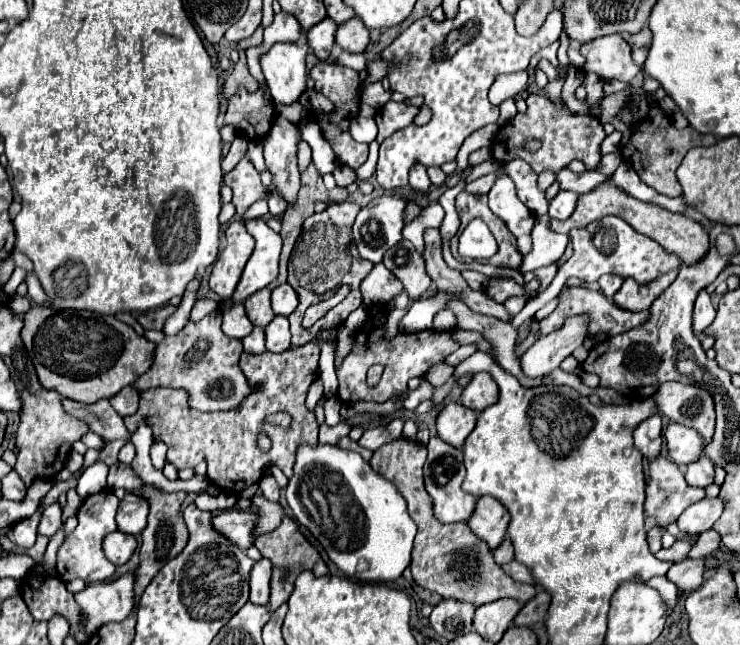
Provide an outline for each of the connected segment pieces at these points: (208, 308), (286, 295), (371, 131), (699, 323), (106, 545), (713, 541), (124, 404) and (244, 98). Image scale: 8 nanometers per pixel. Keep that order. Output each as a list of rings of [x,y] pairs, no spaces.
[[[197,299],[193,311],[191,311],[191,321],[199,321],[203,319],[205,315],[209,315],[213,309],[217,309],[219,303],[213,301],[213,299]]]
[[[283,283],[273,289],[273,313],[275,315],[291,315],[297,307],[297,293],[289,283]]]
[[[357,117],[353,123],[351,123],[351,137],[359,143],[371,143],[377,135],[377,127],[375,127],[375,121],[373,117]]]
[[[701,291],[695,301],[695,311],[693,311],[693,333],[697,337],[703,337],[703,331],[713,323],[715,319],[715,307],[711,303],[711,295],[707,291]]]
[[[113,531],[103,539],[103,553],[113,565],[125,565],[135,549],[137,549],[135,537],[125,535],[121,531]]]
[[[709,529],[709,531],[705,531],[705,533],[699,535],[699,547],[693,547],[689,551],[687,558],[701,559],[701,557],[717,551],[719,549],[719,543],[721,543],[719,533],[715,533],[713,529]]]
[[[133,385],[123,387],[117,395],[113,395],[109,399],[109,403],[115,407],[115,411],[125,417],[125,415],[133,415],[137,411],[137,403],[139,403],[139,391],[135,391]]]
[[[239,89],[229,99],[225,123],[239,127],[241,131],[245,131],[247,137],[263,139],[271,129],[273,115],[273,105],[263,99],[263,89],[259,89],[257,93],[247,93],[245,89]]]

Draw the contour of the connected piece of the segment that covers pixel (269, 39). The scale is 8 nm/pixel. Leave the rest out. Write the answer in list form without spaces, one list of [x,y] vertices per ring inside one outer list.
[[[275,13],[275,19],[269,27],[265,27],[263,35],[263,47],[271,47],[277,41],[299,41],[303,35],[303,29],[299,21],[293,15],[287,13]]]

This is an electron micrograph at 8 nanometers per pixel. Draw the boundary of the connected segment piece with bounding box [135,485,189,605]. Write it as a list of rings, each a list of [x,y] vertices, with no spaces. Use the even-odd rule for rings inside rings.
[[[145,485],[143,491],[137,491],[141,497],[145,497],[151,503],[151,513],[149,513],[149,525],[141,533],[141,547],[139,547],[139,567],[135,569],[135,605],[139,603],[139,595],[145,591],[145,587],[151,583],[151,579],[161,571],[165,563],[175,559],[183,547],[187,545],[189,531],[185,527],[185,521],[179,515],[179,507],[185,499],[185,493],[163,493],[155,491],[151,485]]]

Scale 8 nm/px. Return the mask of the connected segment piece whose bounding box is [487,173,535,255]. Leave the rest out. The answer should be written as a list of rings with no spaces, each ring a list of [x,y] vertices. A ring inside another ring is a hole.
[[[497,175],[491,191],[487,193],[491,211],[501,217],[511,233],[517,237],[519,251],[527,255],[531,251],[531,227],[535,223],[533,213],[519,201],[515,185],[509,175]]]

